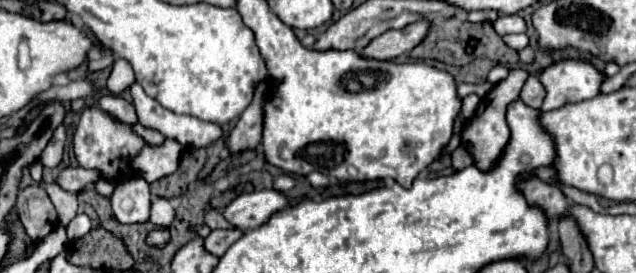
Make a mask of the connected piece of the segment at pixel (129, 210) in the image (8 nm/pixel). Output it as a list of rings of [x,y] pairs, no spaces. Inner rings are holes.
[[[130,176],[116,186],[110,196],[116,220],[122,224],[148,222],[150,216],[150,186],[140,176]]]

